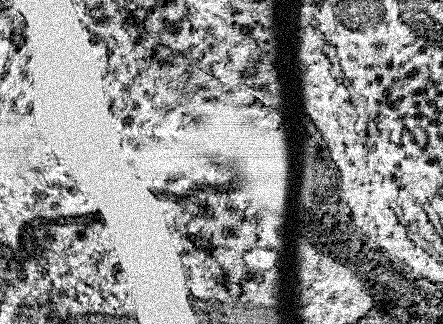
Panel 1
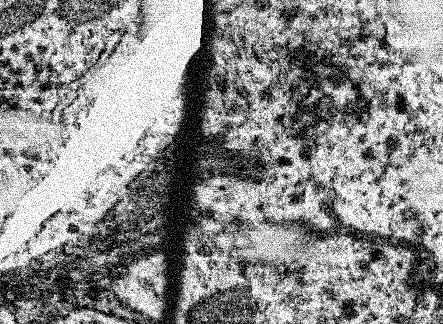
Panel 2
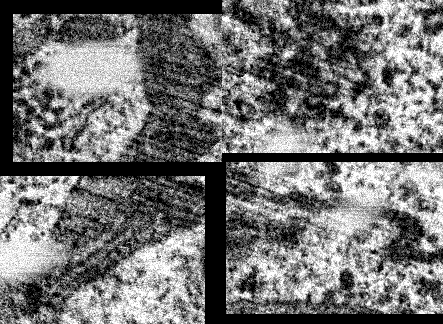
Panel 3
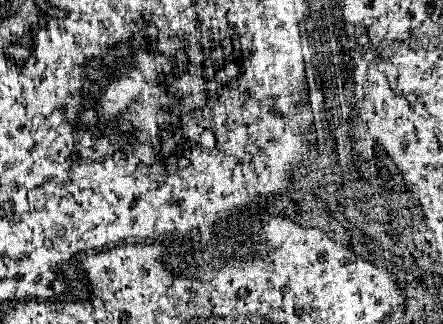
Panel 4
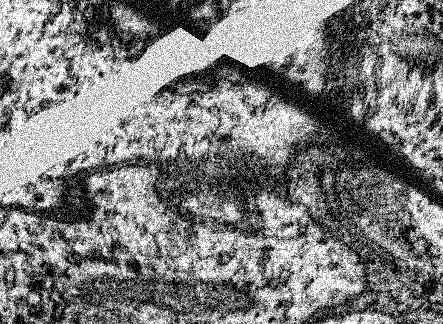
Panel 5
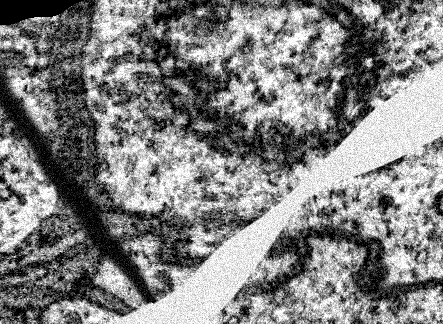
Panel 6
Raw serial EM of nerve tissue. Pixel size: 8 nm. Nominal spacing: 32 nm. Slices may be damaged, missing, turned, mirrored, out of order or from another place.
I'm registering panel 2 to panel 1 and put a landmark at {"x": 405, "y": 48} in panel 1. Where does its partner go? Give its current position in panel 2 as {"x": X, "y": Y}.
{"x": 40, "y": 35}

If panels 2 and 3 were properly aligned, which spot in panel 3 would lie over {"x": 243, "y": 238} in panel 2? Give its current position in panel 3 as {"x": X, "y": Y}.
{"x": 245, "y": 252}

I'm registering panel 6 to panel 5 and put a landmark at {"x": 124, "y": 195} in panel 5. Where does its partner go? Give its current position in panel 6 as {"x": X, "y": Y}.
{"x": 334, "y": 265}

